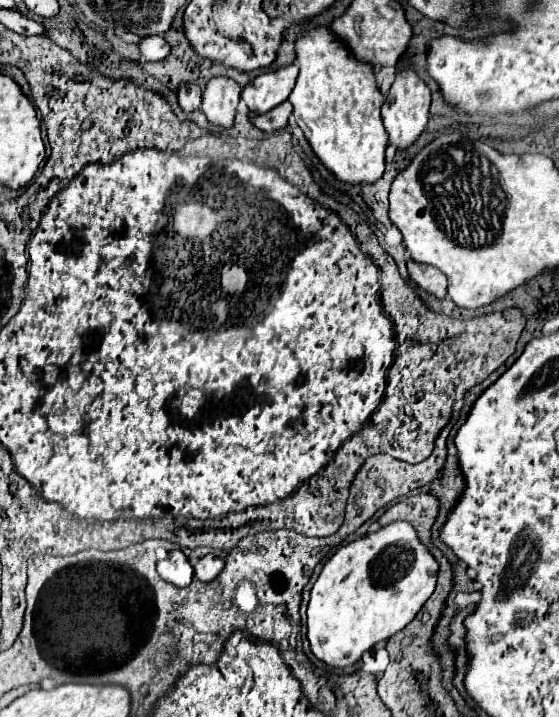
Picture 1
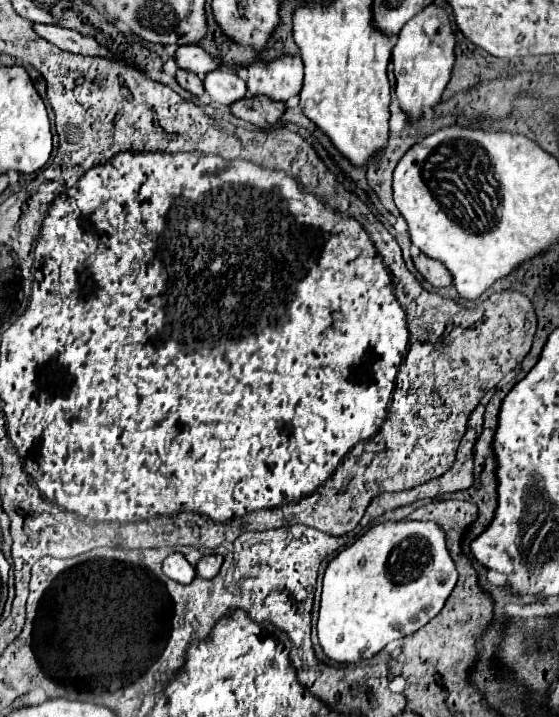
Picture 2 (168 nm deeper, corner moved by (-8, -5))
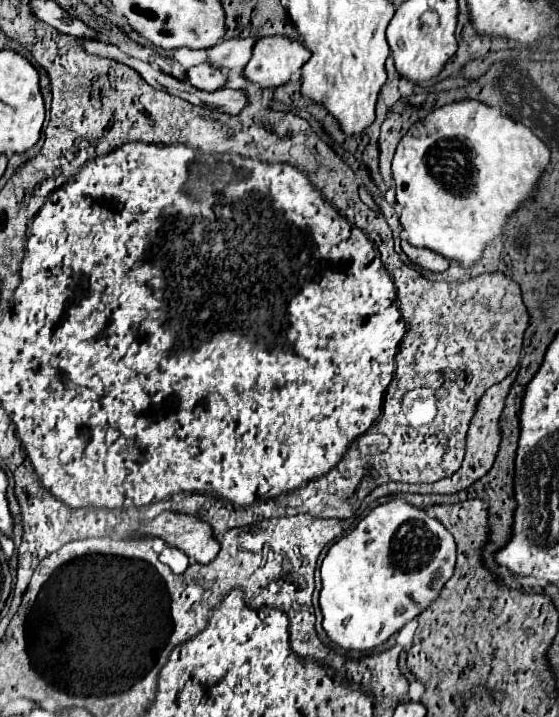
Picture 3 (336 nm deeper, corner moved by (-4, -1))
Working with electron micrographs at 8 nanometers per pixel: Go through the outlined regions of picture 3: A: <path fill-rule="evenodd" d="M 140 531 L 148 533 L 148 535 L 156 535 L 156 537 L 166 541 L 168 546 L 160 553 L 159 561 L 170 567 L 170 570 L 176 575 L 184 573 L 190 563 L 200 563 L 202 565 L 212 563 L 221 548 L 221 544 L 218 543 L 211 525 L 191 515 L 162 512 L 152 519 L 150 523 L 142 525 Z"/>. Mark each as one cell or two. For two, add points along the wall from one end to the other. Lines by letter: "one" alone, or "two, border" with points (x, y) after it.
A: two, border (168, 546), (171, 545), (179, 548), (190, 562)

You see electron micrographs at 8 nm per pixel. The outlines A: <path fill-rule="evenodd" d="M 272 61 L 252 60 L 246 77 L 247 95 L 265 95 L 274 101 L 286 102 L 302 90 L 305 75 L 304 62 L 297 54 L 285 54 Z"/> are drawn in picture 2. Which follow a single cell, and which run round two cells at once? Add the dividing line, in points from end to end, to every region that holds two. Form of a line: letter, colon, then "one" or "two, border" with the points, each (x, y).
A: one

